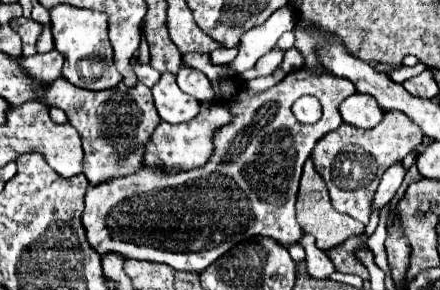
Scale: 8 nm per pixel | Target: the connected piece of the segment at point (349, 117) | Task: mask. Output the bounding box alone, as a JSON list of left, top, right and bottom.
[340,93,384,129]

